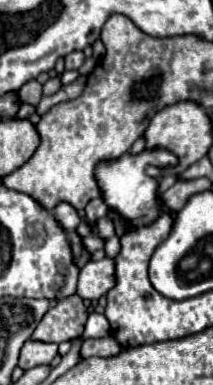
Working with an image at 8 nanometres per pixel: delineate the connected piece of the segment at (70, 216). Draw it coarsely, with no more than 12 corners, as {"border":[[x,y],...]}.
{"border":[[66,203],[54,207],[54,215],[66,231],[80,223],[76,209]]}

